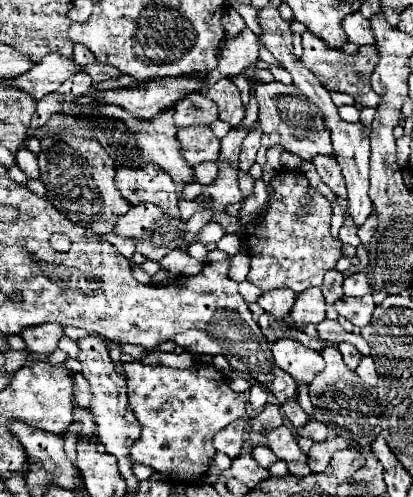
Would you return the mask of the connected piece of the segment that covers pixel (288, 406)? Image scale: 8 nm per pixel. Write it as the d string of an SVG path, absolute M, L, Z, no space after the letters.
M288 400L286 404L282 404L282 414L290 420L290 424L292 424L294 428L300 428L300 426L304 426L304 424L308 422L306 412L304 412L304 410L300 408L300 404L294 402L294 400Z

